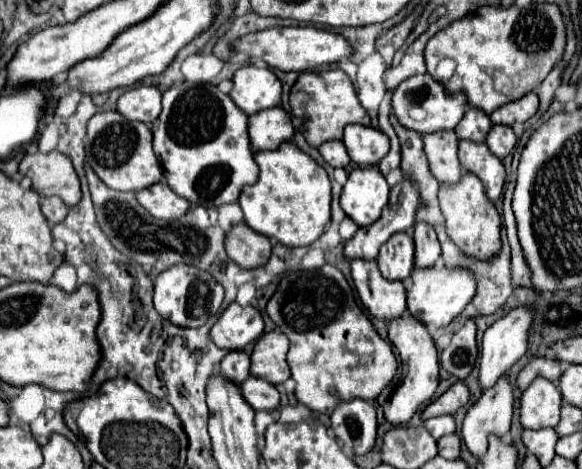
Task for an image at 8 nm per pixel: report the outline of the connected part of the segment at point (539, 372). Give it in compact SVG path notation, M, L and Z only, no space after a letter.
M533 358L517 376L517 388L523 392L537 376L549 378L551 382L559 382L563 374L563 364L555 358Z

